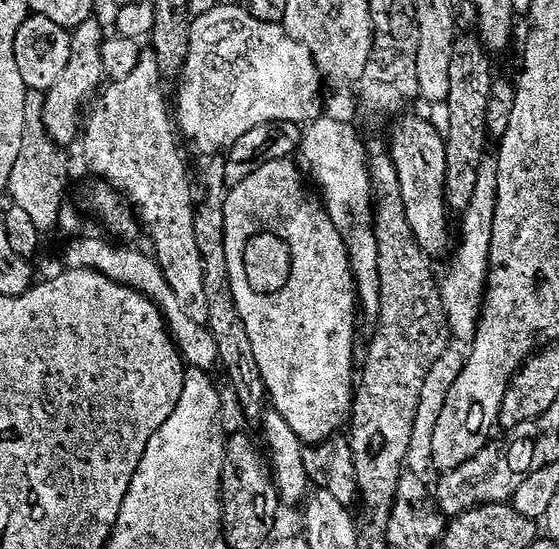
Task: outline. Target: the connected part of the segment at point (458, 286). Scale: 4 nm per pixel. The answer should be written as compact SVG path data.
M485 155L478 165L477 180L473 189L473 198L460 212L461 235L459 245L452 252L451 263L439 281L439 296L446 313L446 323L450 336L456 342L469 345L475 336L476 321L479 320L479 308L486 288L488 269L489 241L492 239L493 210L496 208L495 156Z

